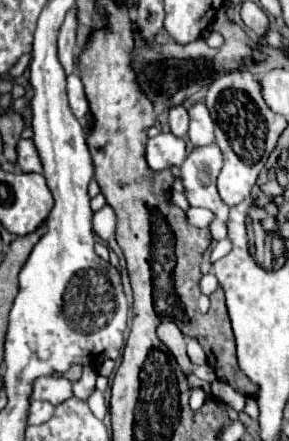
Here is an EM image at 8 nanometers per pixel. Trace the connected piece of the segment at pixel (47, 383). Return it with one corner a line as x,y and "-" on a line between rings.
45,376
45,378
37,378
35,386
33,386
33,394
31,400
45,400
53,406
65,402
67,398
71,398
71,382
63,376

